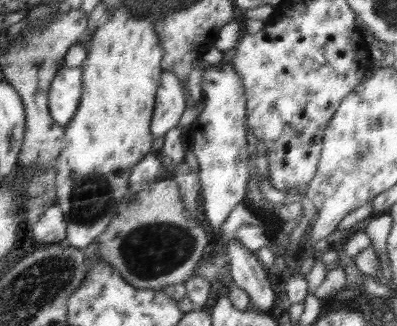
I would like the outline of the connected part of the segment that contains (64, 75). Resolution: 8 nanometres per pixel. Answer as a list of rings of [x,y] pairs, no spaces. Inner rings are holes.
[[[62,67],[50,82],[49,112],[58,125],[66,127],[82,97],[82,67]]]

